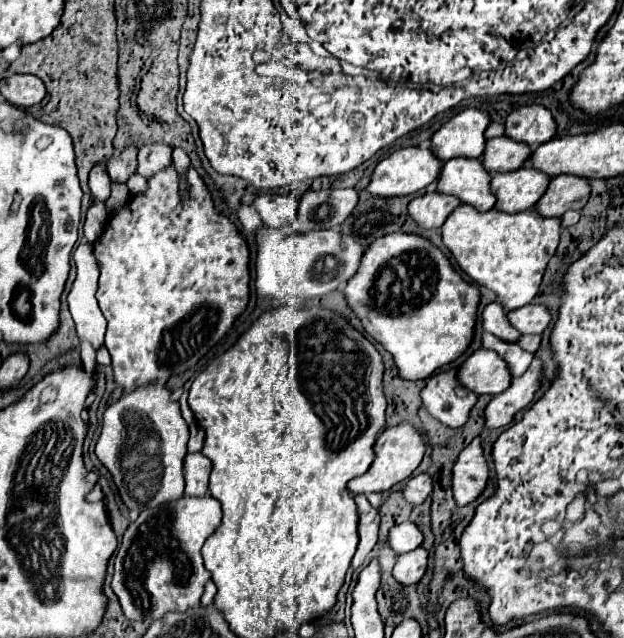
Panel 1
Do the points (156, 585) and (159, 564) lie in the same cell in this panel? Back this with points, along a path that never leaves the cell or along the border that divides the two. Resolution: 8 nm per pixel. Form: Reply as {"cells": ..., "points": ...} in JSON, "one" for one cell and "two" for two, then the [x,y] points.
{"cells":"one","points":[[153,576]]}

